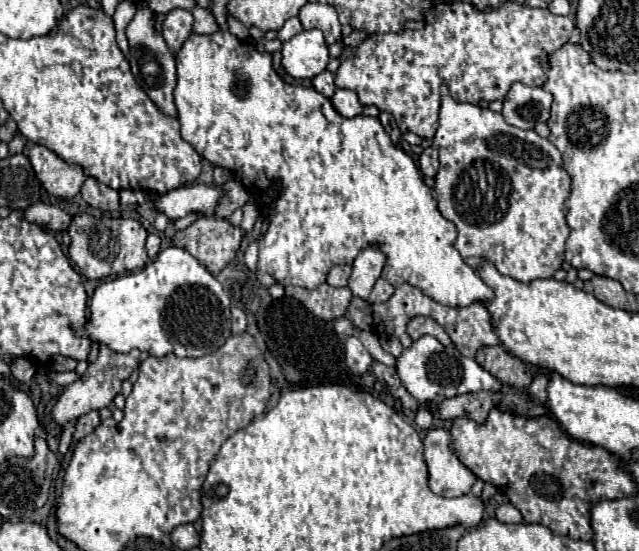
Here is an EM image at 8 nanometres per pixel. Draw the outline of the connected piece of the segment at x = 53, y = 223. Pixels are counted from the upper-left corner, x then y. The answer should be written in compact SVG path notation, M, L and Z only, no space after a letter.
M36 202L28 210L24 210L24 218L28 222L36 222L38 226L48 228L48 230L66 230L72 220L58 206L50 206L50 204L42 204L42 202Z

